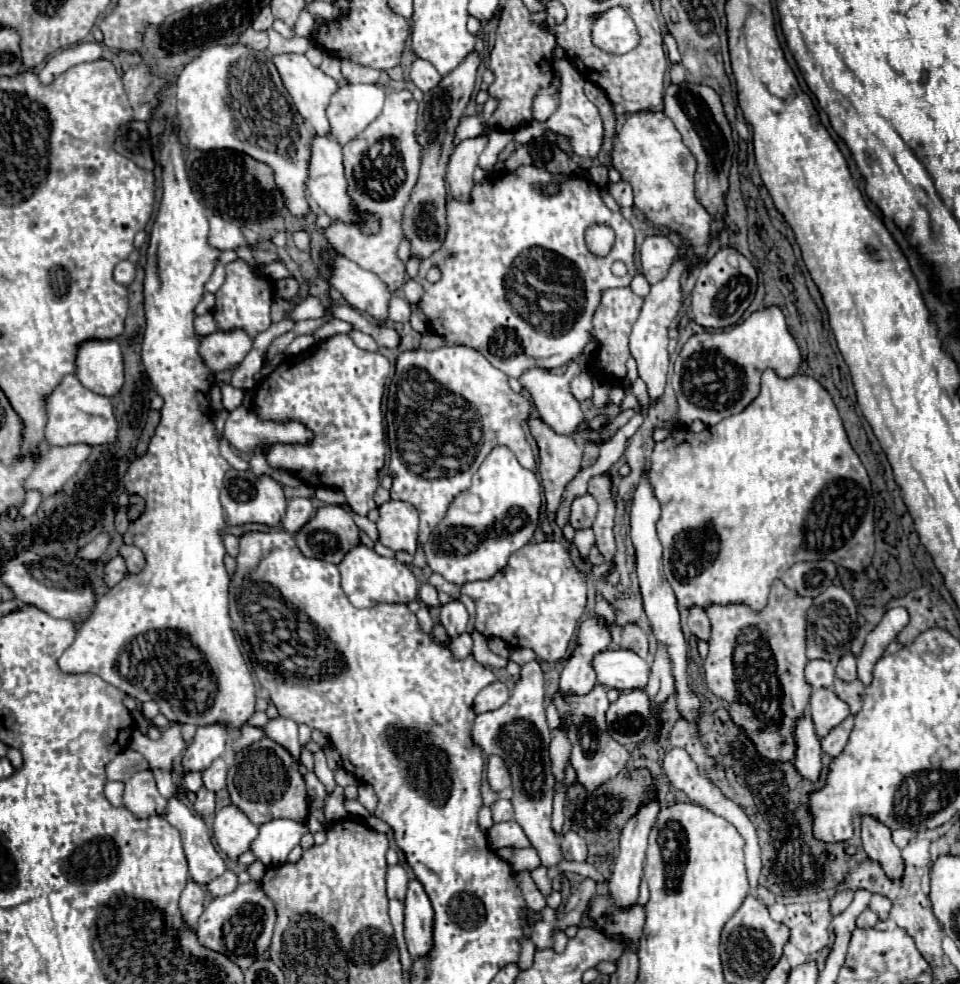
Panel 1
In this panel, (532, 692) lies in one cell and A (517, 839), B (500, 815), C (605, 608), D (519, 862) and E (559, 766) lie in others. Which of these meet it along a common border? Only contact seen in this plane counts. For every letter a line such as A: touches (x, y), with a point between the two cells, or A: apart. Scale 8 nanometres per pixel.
A: touches (522, 831)
B: touches (512, 808)
C: apart
D: touches (537, 854)
E: touches (550, 758)

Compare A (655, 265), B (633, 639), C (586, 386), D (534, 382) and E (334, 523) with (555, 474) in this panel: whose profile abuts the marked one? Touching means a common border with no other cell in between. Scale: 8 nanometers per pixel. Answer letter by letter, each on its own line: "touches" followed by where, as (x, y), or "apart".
A: apart
B: apart
C: apart
D: touches (553, 429)
E: apart

